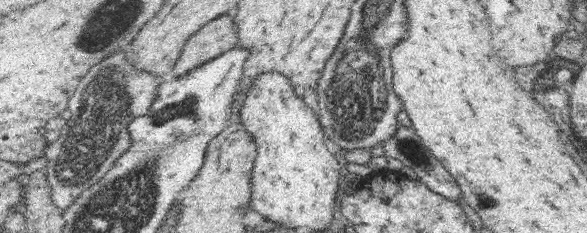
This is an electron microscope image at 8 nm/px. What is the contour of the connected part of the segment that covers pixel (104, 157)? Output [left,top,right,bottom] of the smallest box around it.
[44,51,157,207]

